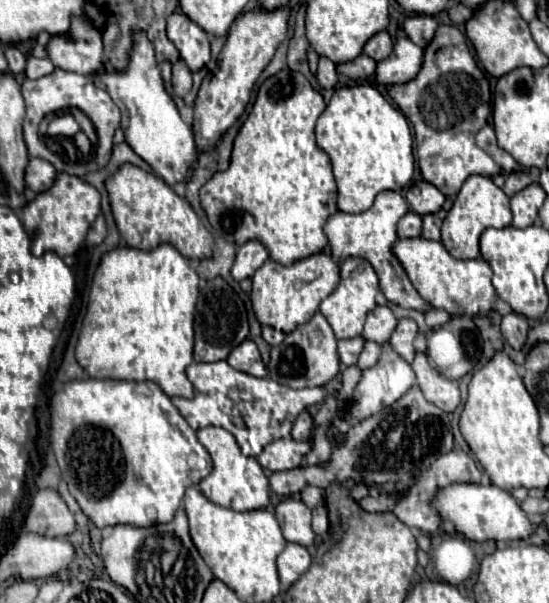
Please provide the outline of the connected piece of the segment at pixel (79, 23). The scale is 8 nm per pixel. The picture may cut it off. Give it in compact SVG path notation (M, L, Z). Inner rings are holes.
M73 17L69 33L51 35L47 55L55 67L81 75L99 73L105 69L101 37L83 17Z

